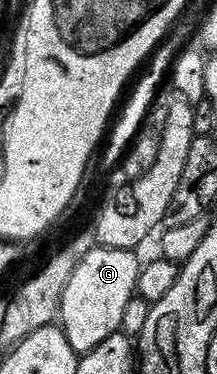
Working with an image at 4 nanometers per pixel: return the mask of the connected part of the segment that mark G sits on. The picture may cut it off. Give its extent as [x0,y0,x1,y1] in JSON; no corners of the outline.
[60,245,140,351]

